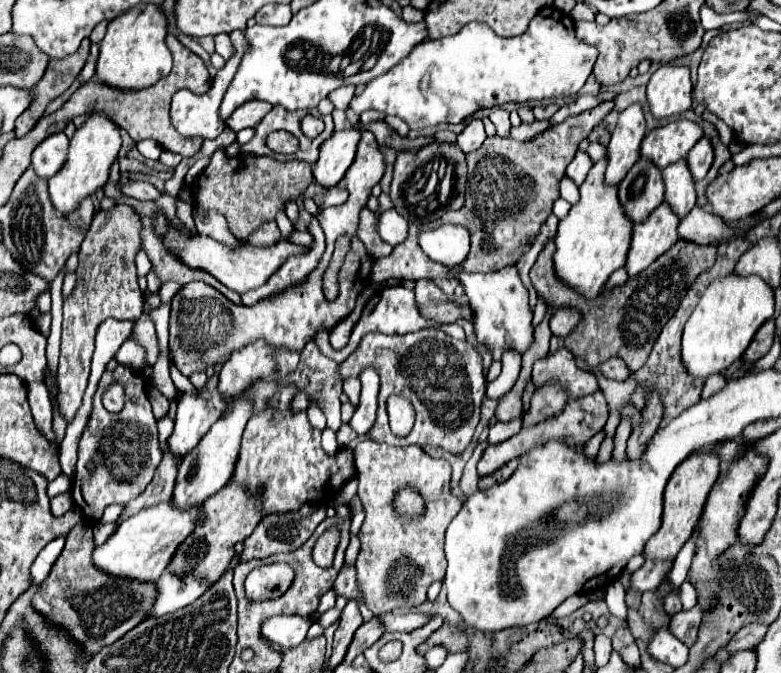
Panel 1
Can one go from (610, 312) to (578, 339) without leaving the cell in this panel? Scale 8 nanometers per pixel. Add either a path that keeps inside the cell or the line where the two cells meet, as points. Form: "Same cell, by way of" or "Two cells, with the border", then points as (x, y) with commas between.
Same cell, by way of (591, 322)

